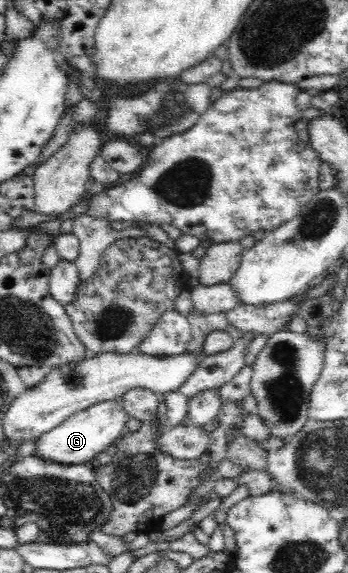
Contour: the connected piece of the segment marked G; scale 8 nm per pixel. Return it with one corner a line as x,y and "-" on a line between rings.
122,398
98,402
69,416
62,424
37,438
35,454
43,459
60,464
82,464
92,460
107,446
126,433
125,423
129,417
123,407

